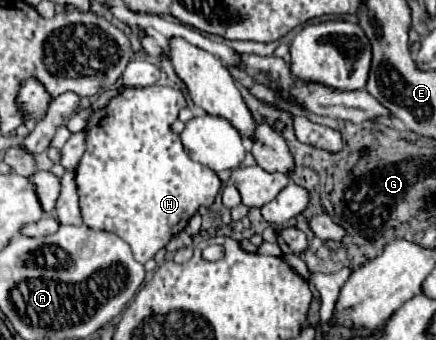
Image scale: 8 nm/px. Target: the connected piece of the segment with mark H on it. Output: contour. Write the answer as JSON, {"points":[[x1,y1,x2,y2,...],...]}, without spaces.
{"points":[[158,84,148,88,124,88,120,94,110,98,104,108,94,110,84,128,86,152,76,168,76,186,84,224,94,230,106,230,120,236,132,248,134,258,142,264,154,258,154,254,164,248,172,236,182,232,200,206,212,206,222,190,218,174,194,162,186,154,180,134,172,132,172,122,178,120,178,112,182,108,186,108,186,98,178,88]]}

